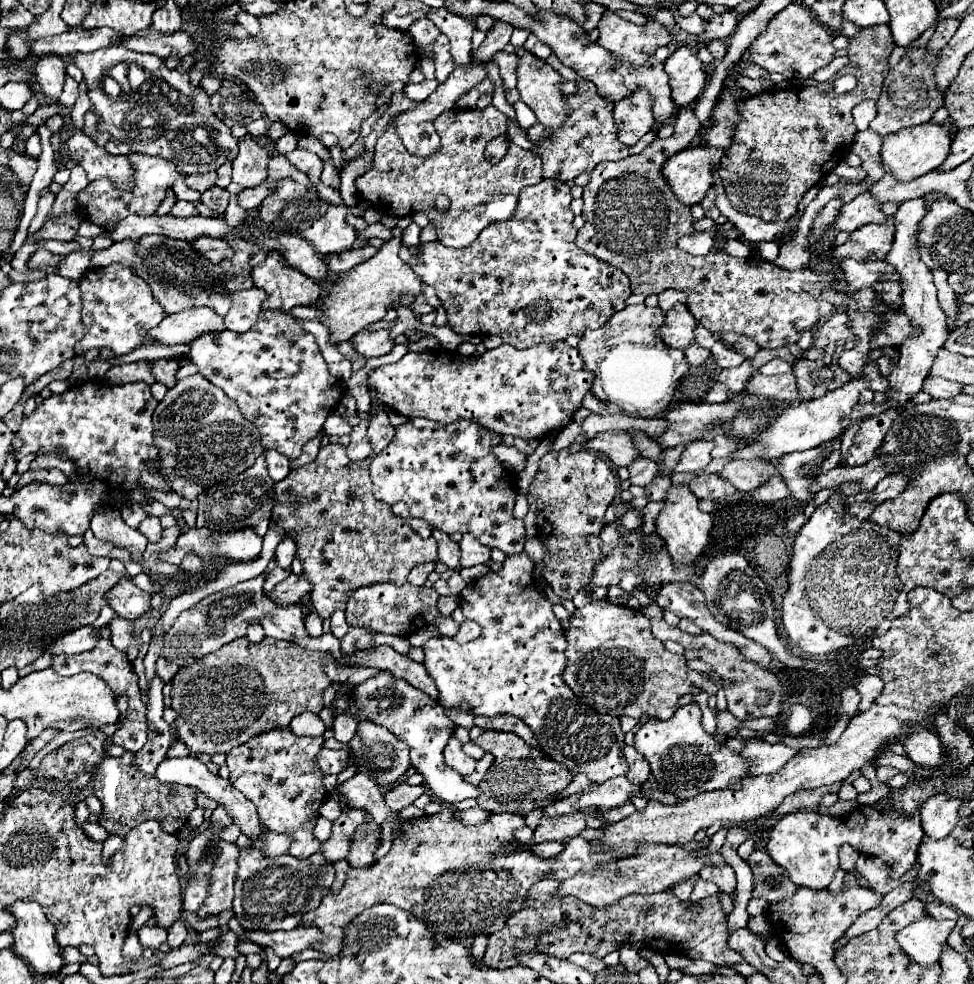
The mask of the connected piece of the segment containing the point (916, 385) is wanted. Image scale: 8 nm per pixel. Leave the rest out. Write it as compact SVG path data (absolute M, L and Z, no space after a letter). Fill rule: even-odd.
M922 198L916 200L906 200L900 204L898 212L894 214L894 222L896 222L896 234L894 234L894 244L886 256L886 262L892 264L896 268L896 272L900 274L900 282L902 282L902 300L904 300L904 314L912 320L914 326L920 326L922 330L908 338L902 346L900 346L900 360L896 364L896 368L892 370L887 377L890 388L886 392L887 399L881 404L856 404L856 408L852 410L852 414L848 418L844 418L842 426L844 430L856 422L858 418L866 418L884 412L886 408L903 409L908 400L916 392L922 390L922 382L928 376L928 370L936 358L938 348L946 342L948 332L946 332L946 314L942 312L938 298L936 298L936 286L932 282L932 270L920 260L920 252L916 252L916 232L920 232L920 220L926 214L926 204ZM886 406L886 408L884 408Z

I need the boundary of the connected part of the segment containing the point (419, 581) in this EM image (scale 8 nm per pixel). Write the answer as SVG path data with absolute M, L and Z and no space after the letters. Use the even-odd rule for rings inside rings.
M428 562L428 564L420 564L420 566L414 566L408 574L408 582L414 584L414 586L424 586L428 574L434 570L434 562Z

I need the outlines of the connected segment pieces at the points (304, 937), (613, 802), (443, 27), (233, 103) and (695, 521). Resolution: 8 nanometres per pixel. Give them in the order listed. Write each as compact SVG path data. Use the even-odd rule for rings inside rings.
M296 926L290 932L284 932L284 930L250 932L250 930L246 930L246 936L248 936L248 940L252 940L258 946L270 946L274 950L274 954L280 958L286 958L286 956L292 956L306 948L312 948L312 944L324 940L324 934L318 928L302 928L302 926Z
M576 774L574 780L572 780L572 784L560 794L560 798L570 796L574 792L580 792L580 800L576 802L576 808L596 806L596 808L608 810L608 808L622 806L622 804L630 802L630 798L634 796L634 792L640 790L640 788L642 786L636 786L630 780L626 780L626 776L610 778L604 784L596 786L584 774Z
M430 8L430 12L426 14L436 28L448 36L450 40L450 54L456 62L456 66L470 66L470 50L472 50L472 32L474 32L474 24L462 16L454 16L450 12L446 12L446 8Z
M224 78L224 82L222 82L222 88L212 96L212 110L214 110L214 114L226 124L226 126L236 126L236 124L242 124L242 126L246 126L246 124L250 124L250 122L254 122L254 120L258 120L260 116L262 116L262 112L260 112L260 106L244 92L244 88L240 88L240 84L236 84L232 78Z
M672 486L668 492L668 502L656 518L656 532L666 542L666 550L676 564L694 564L696 558L708 546L708 536L712 528L712 516L700 512L698 498L688 490L688 486Z

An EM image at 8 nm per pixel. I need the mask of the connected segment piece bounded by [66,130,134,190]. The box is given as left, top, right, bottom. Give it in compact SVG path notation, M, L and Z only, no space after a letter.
M76 130L66 140L66 150L70 160L78 162L84 170L88 180L108 178L114 186L122 190L130 190L134 184L134 170L128 162L128 156L112 156L104 148L92 144L92 140L82 132Z

